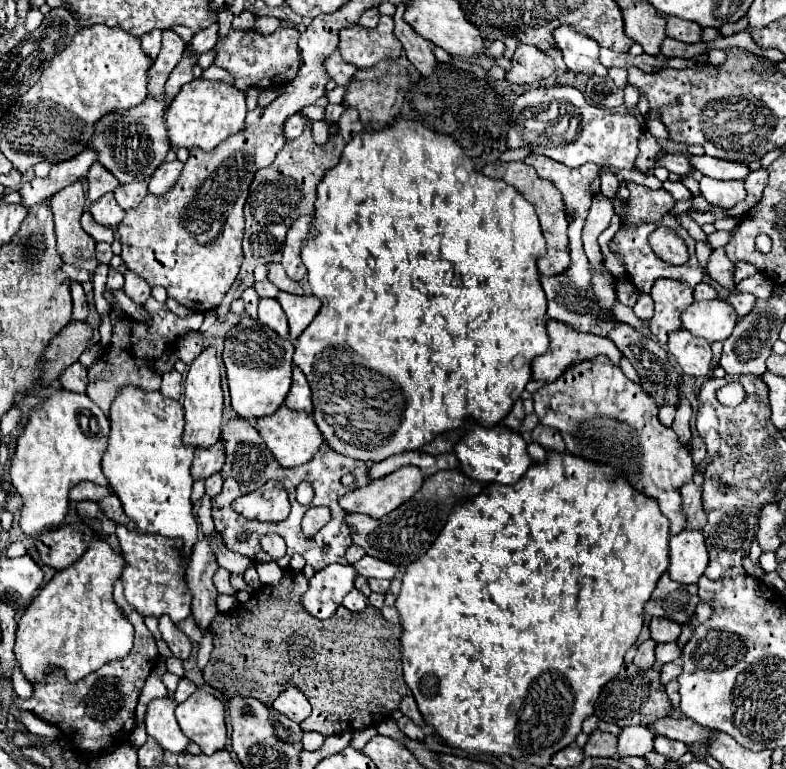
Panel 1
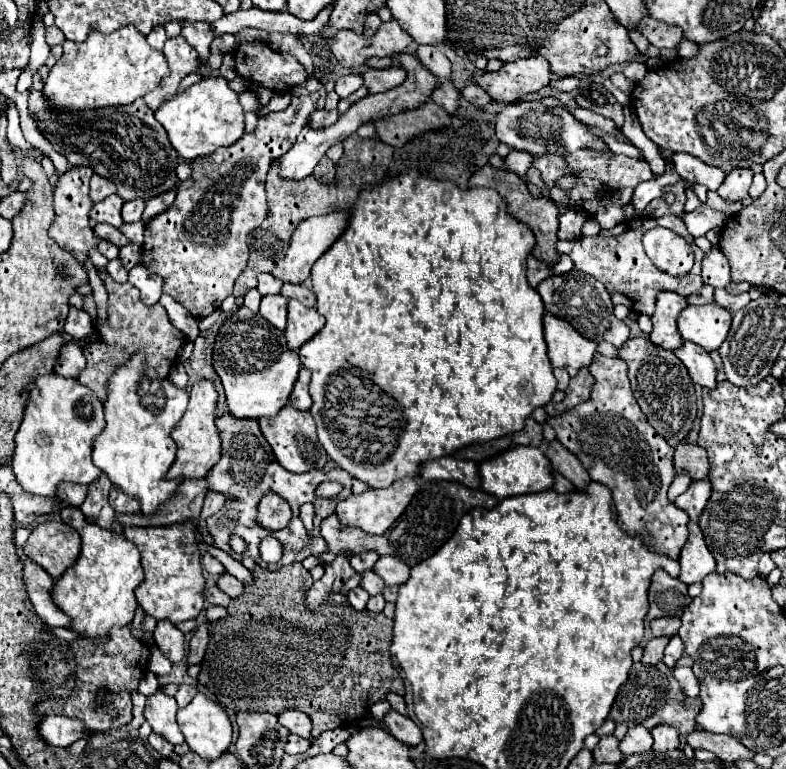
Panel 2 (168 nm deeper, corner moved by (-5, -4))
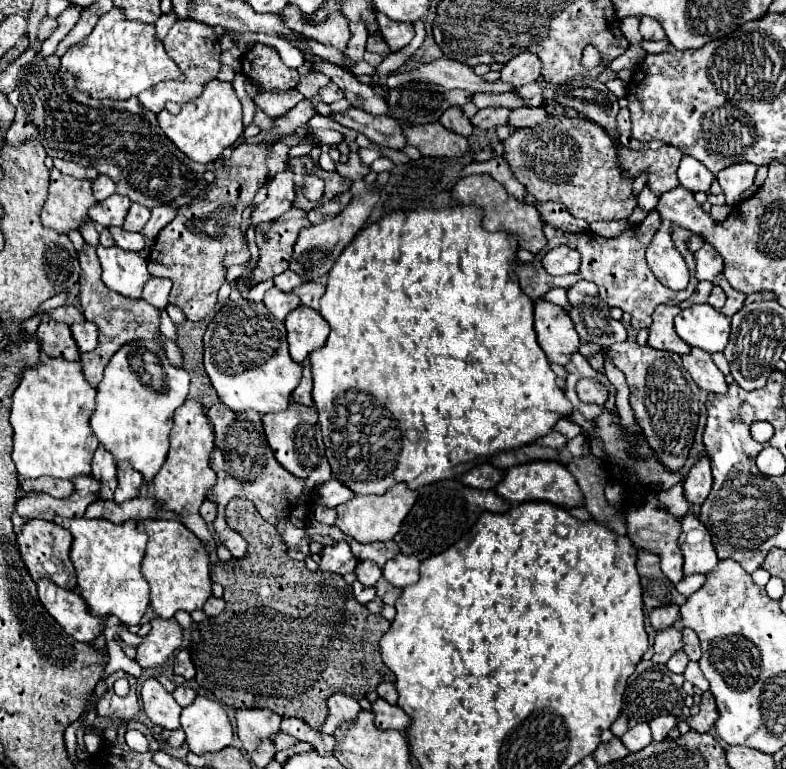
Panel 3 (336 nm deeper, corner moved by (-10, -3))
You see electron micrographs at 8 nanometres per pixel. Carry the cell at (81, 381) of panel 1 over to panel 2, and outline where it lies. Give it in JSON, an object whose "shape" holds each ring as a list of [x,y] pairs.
{"shape":[[[67,341],[61,351],[59,351],[59,359],[55,363],[55,373],[63,375],[63,377],[79,377],[79,371],[83,371],[85,367],[85,359],[83,359],[83,351],[75,341]]]}

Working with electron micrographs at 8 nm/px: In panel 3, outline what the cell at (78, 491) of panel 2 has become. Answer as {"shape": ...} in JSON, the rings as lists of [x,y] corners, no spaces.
{"shape":[[[44,476],[44,478],[36,478],[36,480],[24,480],[18,496],[28,494],[28,492],[46,492],[54,498],[68,498],[72,494],[72,490],[74,490],[72,480],[60,480],[60,478]]]}

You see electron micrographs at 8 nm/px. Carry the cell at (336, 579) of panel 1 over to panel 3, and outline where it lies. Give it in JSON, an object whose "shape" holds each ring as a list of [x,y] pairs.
{"shape":[[[338,542],[334,546],[326,546],[322,550],[322,560],[320,560],[320,570],[326,572],[336,572],[336,574],[350,574],[356,570],[356,558],[350,552],[350,546],[346,542]]]}

